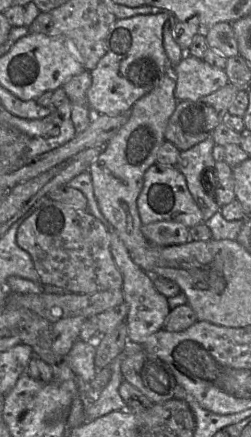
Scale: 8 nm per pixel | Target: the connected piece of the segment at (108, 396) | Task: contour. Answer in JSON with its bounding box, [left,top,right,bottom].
[85,341,143,421]

